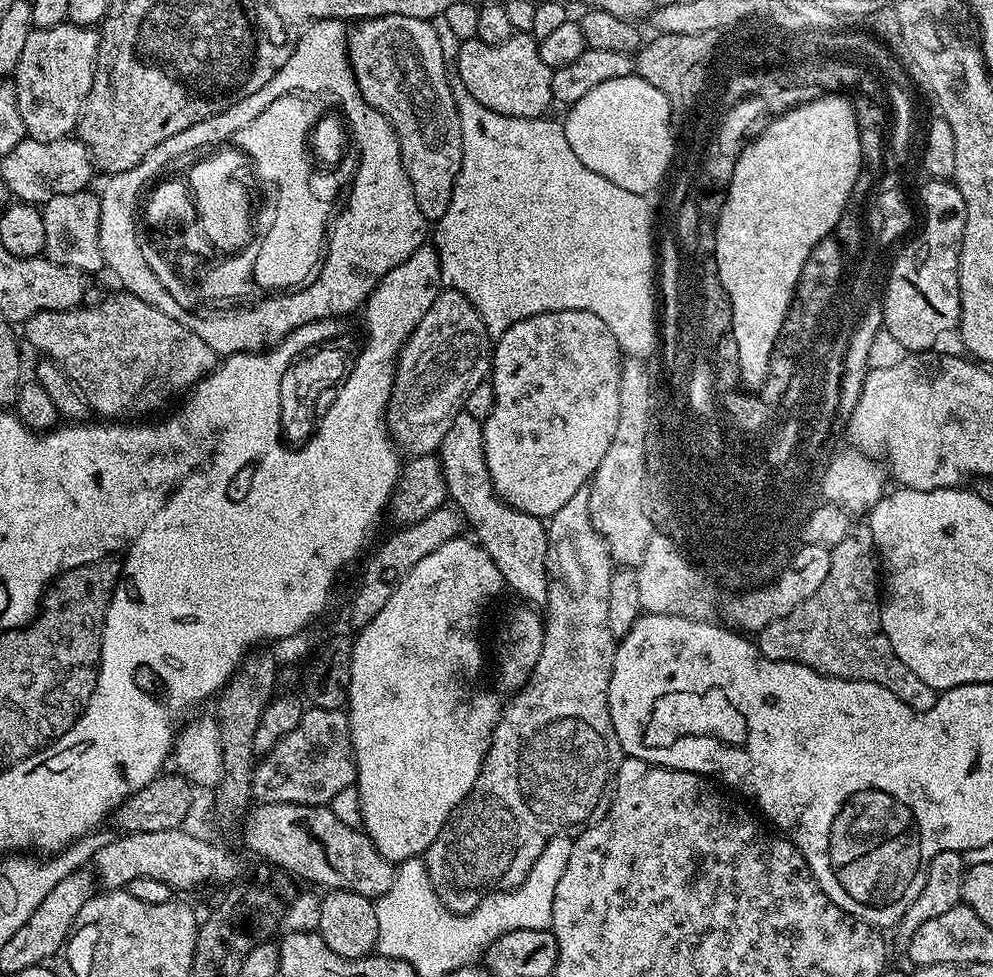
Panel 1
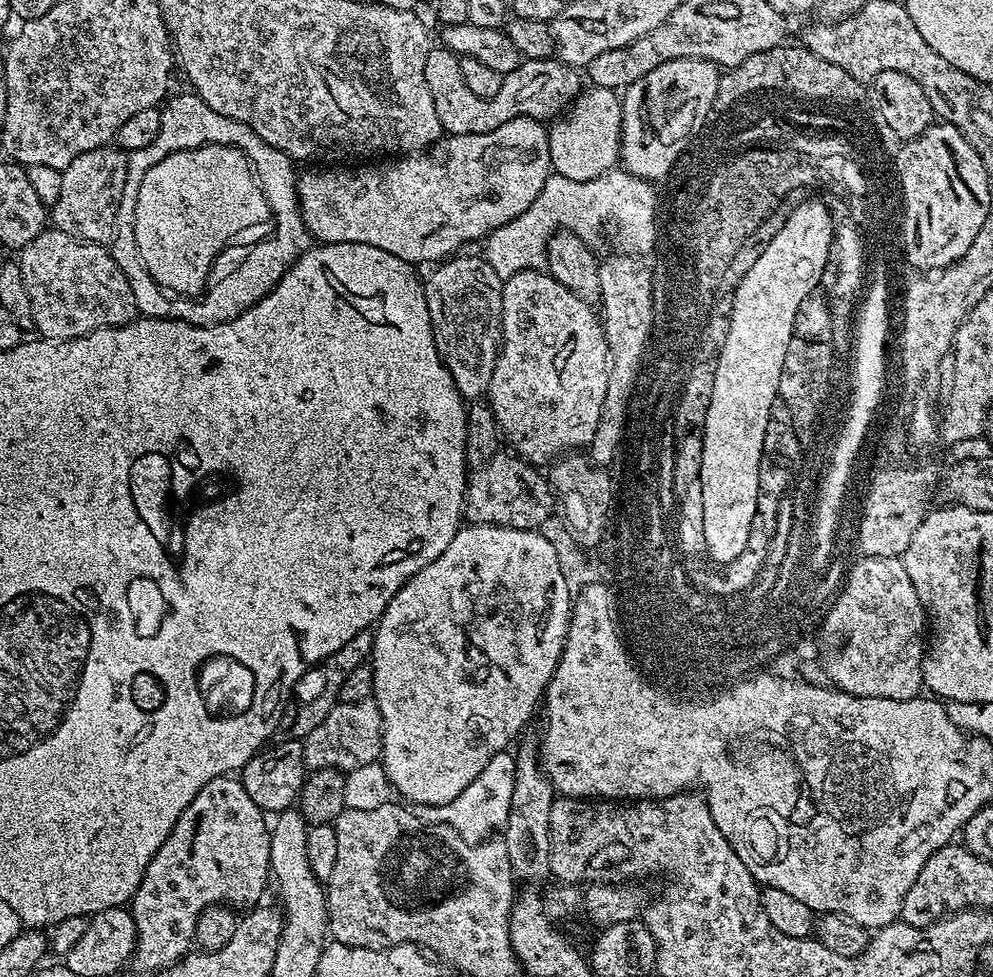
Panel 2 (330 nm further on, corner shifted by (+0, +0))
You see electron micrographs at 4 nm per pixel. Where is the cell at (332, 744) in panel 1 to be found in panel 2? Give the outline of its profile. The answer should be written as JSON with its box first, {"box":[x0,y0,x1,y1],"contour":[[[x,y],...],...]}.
{"box":[304,699,384,774],"contour":[[[375,699],[362,702],[337,702],[322,718],[321,724],[305,736],[304,767],[308,770],[333,768],[347,774],[358,766],[370,766],[381,759],[384,746],[384,723]]]}

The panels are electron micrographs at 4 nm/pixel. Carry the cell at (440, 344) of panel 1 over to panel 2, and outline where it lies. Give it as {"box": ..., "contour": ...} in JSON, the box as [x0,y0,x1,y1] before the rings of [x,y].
{"box":[423,254,504,402],"contour":[[[456,254],[451,258],[445,259],[443,262],[437,263],[436,268],[429,274],[428,280],[423,281],[424,293],[426,294],[426,306],[430,310],[430,322],[434,330],[434,346],[438,346],[438,354],[442,358],[442,362],[446,366],[446,370],[450,370],[450,378],[454,378],[454,386],[460,391],[461,397],[468,402],[476,402],[487,393],[490,386],[490,374],[494,374],[494,366],[496,365],[496,356],[500,352],[500,319],[502,318],[502,290],[504,289],[504,280],[500,279],[498,274],[494,272],[490,262],[485,260],[483,255],[477,256],[460,256],[464,254]]]}

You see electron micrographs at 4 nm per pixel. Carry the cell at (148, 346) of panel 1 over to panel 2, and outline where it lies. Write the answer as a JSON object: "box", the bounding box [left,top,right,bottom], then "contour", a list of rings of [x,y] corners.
{"box":[18,226,137,340],"contour":[[[48,226],[34,242],[19,249],[18,256],[30,293],[35,331],[43,339],[73,340],[99,328],[116,328],[137,319],[134,290],[130,290],[126,274],[118,270],[118,262],[105,245],[91,244]]]}

